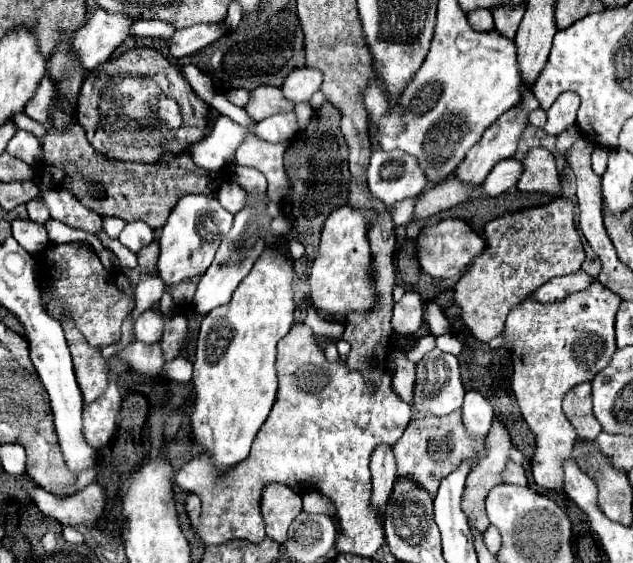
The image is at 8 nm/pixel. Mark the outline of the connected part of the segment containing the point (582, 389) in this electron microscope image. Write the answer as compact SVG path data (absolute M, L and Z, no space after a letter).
M581 383L563 399L563 411L581 439L595 439L601 425L591 411L591 383Z

